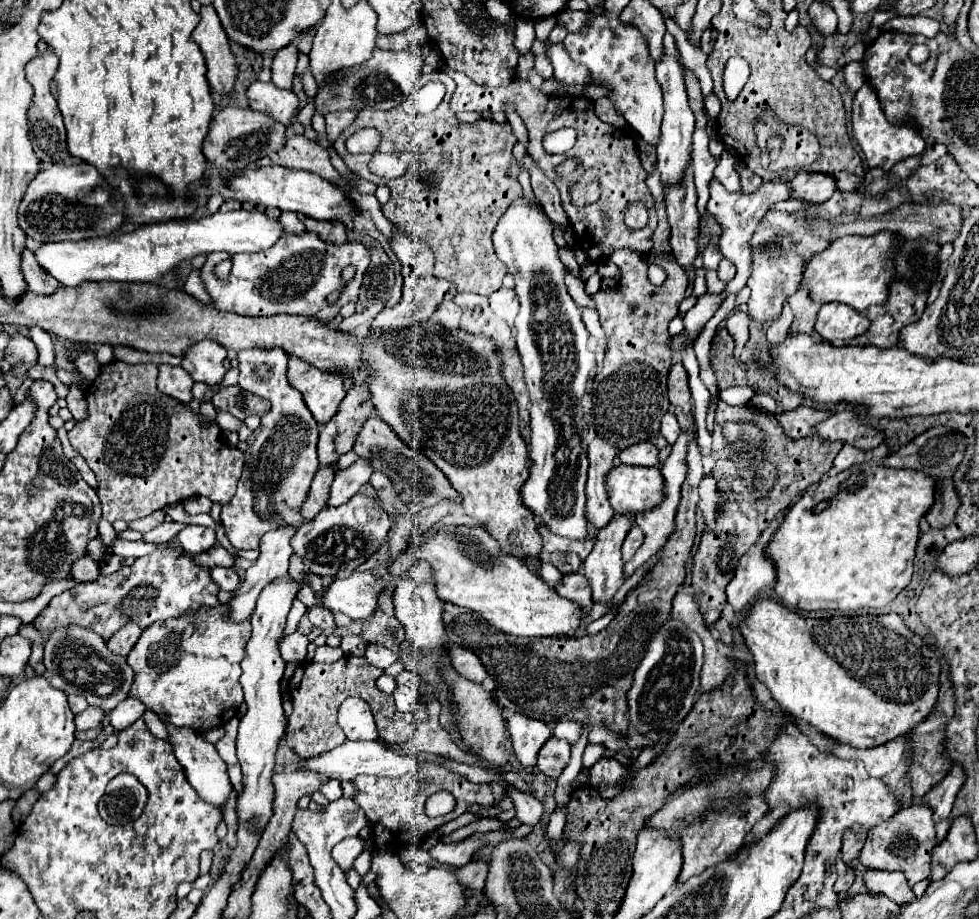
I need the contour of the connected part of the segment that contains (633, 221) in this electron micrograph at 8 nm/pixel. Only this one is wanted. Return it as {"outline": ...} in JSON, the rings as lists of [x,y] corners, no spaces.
{"outline":[[[637,201],[637,203],[633,203],[633,205],[627,207],[627,213],[625,213],[625,225],[627,225],[631,231],[639,231],[641,227],[645,227],[647,221],[649,221],[649,215],[647,215],[645,203]]]}

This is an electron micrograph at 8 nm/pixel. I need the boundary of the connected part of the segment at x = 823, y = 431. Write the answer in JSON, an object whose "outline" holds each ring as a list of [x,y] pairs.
{"outline":[[[841,411],[815,427],[817,435],[829,441],[845,441],[853,447],[869,451],[883,441],[883,431],[865,425],[857,419],[855,411]]]}

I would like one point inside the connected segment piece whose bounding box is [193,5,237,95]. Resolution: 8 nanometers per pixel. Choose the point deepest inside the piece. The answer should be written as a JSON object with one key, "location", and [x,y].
{"location":[221,70]}

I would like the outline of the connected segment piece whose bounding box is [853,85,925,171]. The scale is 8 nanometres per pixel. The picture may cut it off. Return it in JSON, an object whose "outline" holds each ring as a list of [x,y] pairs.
{"outline":[[[863,85],[853,99],[853,133],[861,151],[865,153],[865,161],[869,167],[881,167],[889,171],[895,163],[913,155],[921,155],[925,151],[925,141],[915,127],[891,125],[885,119],[885,115],[881,113],[881,105],[877,101],[877,95],[869,85]]]}

